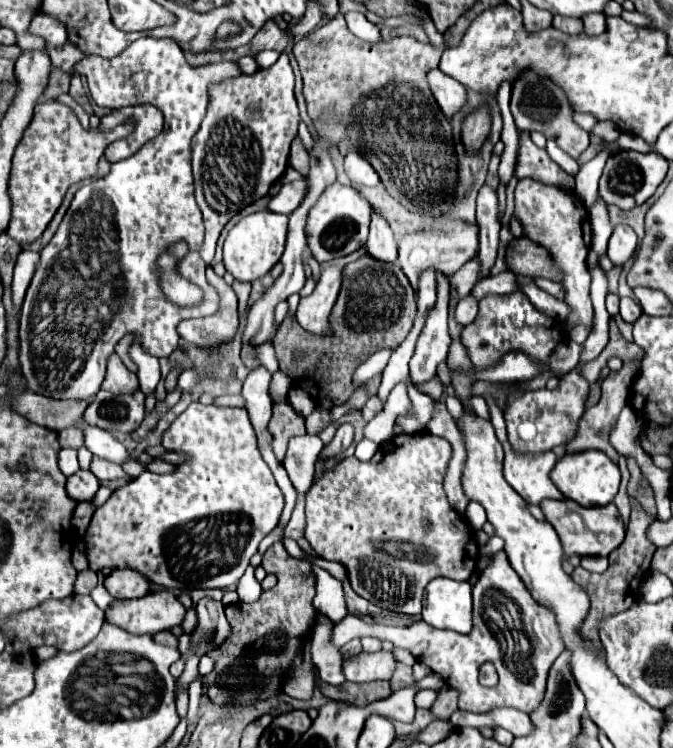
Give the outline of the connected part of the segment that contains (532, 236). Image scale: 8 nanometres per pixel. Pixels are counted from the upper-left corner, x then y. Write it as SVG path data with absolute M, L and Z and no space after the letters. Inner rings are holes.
M522 178L516 186L514 200L514 216L510 220L510 232L514 238L528 238L540 246L544 246L558 270L562 270L560 284L566 290L568 304L576 308L572 316L568 316L568 324L588 324L592 326L592 302L590 302L590 272L588 272L588 250L592 240L592 228L588 222L588 210L576 194L570 194L558 186L550 186L532 178Z

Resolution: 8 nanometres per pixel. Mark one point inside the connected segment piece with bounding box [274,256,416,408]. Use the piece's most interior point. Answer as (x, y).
(376, 307)

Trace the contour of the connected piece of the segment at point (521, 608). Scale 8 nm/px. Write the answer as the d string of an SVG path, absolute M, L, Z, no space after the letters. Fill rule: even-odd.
M498 552L492 564L484 572L480 572L472 594L474 626L470 634L438 630L428 626L424 620L418 620L408 628L398 628L386 624L368 626L356 616L346 616L334 626L332 644L336 648L342 648L352 638L362 636L390 640L394 646L410 650L418 662L428 664L432 672L442 676L444 684L456 688L460 692L460 710L484 714L494 710L496 706L514 706L518 710L532 712L544 698L546 676L552 662L564 650L564 642L556 624L556 614L552 612L552 608L546 608L532 598L530 590L514 572L504 552ZM506 612L514 612L514 620L508 620L510 616ZM484 662L492 662L498 670L500 682L496 688L486 688L478 684L478 670Z

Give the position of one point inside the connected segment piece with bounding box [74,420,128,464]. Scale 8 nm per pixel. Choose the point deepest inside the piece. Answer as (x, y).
(101, 443)

